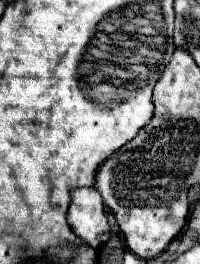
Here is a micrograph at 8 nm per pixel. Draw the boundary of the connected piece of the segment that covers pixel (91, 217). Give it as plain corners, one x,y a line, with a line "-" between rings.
87,186
71,190
67,222
75,236
93,248
99,248
109,240
109,224
105,218
103,198
95,188

